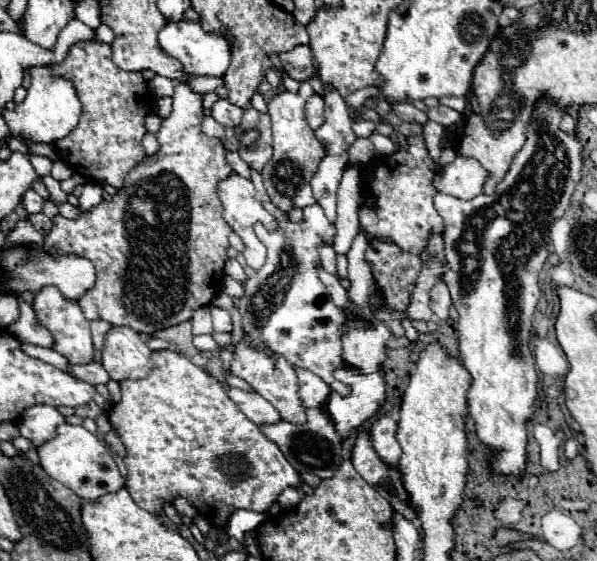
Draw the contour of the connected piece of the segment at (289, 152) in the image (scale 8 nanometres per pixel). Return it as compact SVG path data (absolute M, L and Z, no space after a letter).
M303 82L299 92L279 92L269 102L269 116L273 120L273 158L263 168L263 184L271 196L271 200L283 210L289 212L293 206L309 206L313 204L313 192L311 192L311 178L315 176L315 170L325 154L323 144L315 138L315 130L309 128L305 118L305 102L313 94L313 88L309 82Z

